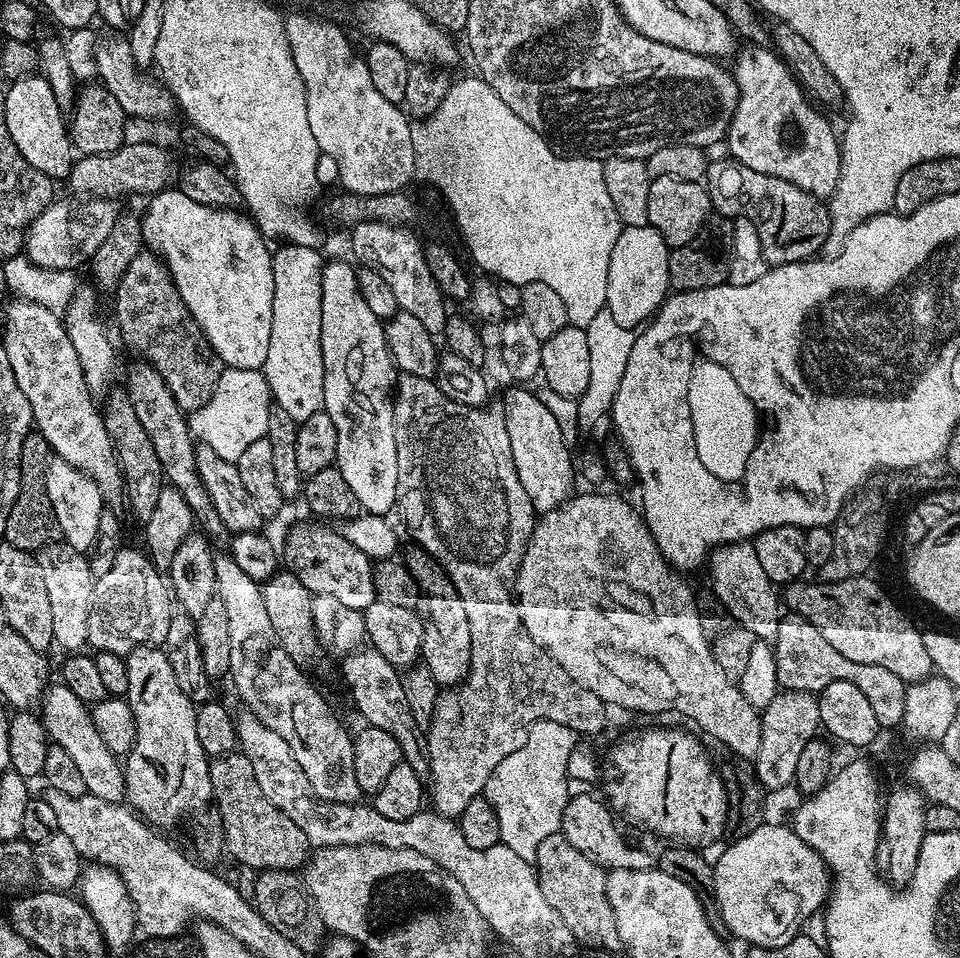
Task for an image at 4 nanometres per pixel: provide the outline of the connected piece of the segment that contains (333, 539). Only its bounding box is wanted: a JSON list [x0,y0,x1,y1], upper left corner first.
[282,524,376,609]

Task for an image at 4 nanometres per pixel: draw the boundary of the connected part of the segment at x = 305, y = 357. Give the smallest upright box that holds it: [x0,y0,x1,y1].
[262,244,324,421]

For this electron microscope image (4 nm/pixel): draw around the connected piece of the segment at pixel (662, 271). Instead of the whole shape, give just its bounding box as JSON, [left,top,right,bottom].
[606,224,669,329]

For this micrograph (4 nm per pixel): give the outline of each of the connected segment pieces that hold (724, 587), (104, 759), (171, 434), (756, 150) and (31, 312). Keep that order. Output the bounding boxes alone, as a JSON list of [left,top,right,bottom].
[[710,541,782,641],[40,682,127,804],[124,360,232,552],[726,47,840,197],[2,299,122,505]]

